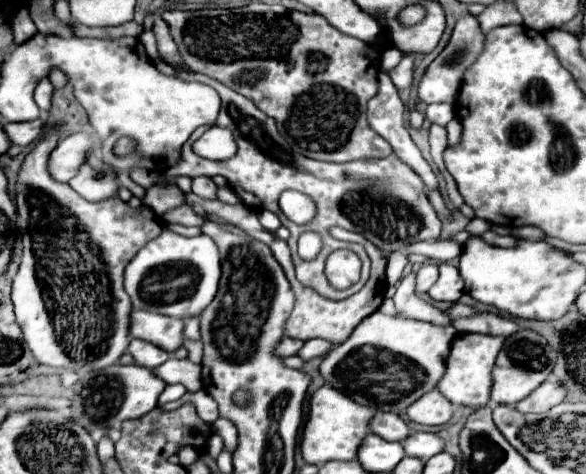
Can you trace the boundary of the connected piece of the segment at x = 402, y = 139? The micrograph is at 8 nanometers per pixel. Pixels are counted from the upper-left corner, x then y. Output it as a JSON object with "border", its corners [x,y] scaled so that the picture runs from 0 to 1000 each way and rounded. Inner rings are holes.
{"border":[[[648,154],[648,188],[645,188],[645,196],[628,213],[628,259],[631,259],[631,268],[635,268],[648,289],[655,289],[655,293],[669,306],[672,327],[679,327],[679,331],[686,335],[686,344],[693,344],[710,369],[720,373],[724,390],[730,390],[730,395],[747,395],[747,378],[741,373],[734,348],[727,344],[727,335],[717,327],[713,310],[710,310],[706,297],[700,293],[700,281],[696,281],[696,272],[693,272],[693,264],[689,264],[689,217],[683,213],[676,184],[672,184],[669,167],[666,167],[659,154]]]}

